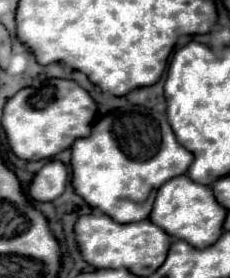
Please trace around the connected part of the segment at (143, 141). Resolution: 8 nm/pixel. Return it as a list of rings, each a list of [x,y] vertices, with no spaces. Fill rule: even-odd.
[[[32,62],[28,76],[36,82],[42,82],[44,78],[68,78],[82,86],[96,102],[112,102],[112,106],[104,110],[94,122],[92,134],[88,138],[76,140],[70,146],[72,188],[90,208],[100,210],[120,224],[140,222],[146,218],[146,212],[150,212],[150,204],[154,200],[150,194],[166,180],[186,174],[186,168],[190,166],[190,152],[186,152],[186,148],[174,140],[174,132],[170,132],[170,124],[166,124],[166,104],[162,100],[162,90],[156,90],[158,84],[148,88],[146,98],[140,88],[128,96],[114,98],[110,94],[102,96],[102,92],[90,84],[82,72],[76,72],[64,64],[38,66]]]

